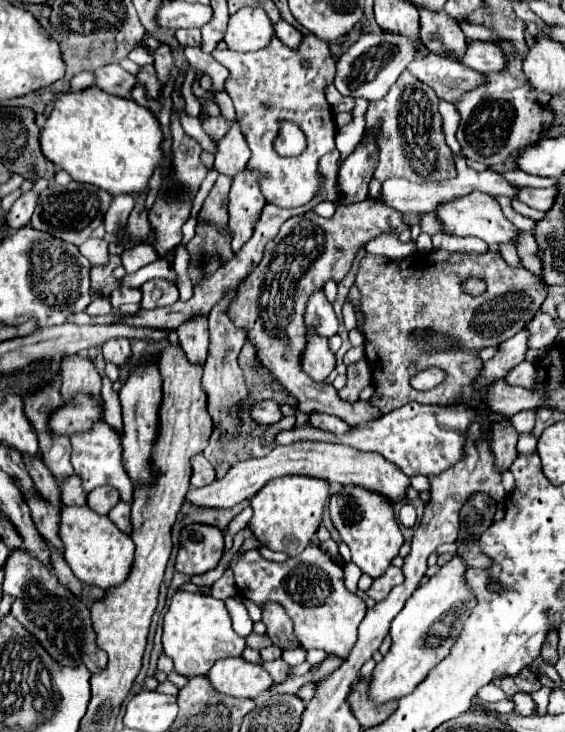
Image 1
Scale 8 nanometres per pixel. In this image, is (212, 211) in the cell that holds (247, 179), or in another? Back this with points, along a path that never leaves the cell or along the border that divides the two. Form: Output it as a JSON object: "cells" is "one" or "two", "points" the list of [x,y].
{"cells":"two","points":[[230,232],[228,226],[229,216],[227,209],[227,201],[231,190],[233,177]]}

